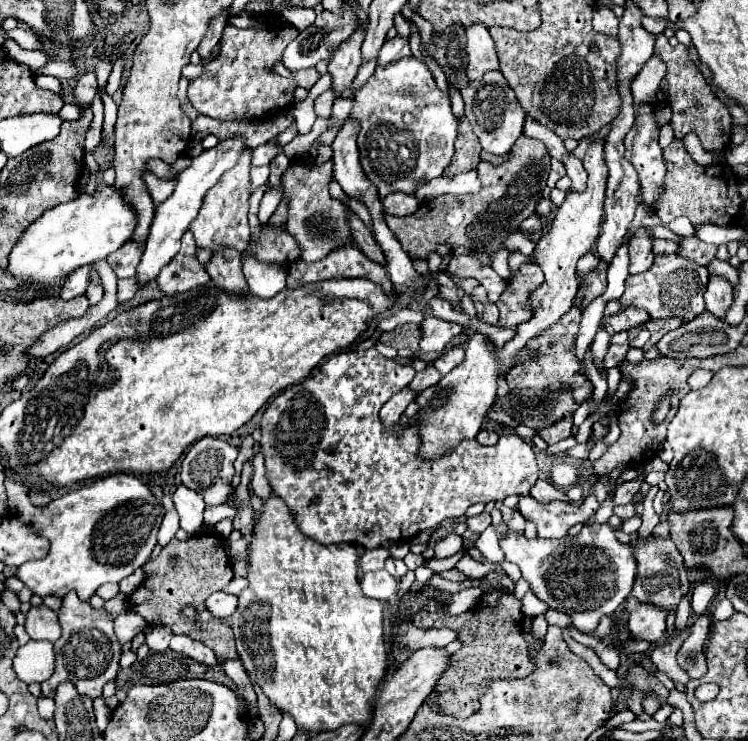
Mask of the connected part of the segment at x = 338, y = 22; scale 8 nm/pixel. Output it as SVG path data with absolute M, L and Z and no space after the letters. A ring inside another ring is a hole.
M345 2L343 16L323 10L315 24L299 32L299 36L285 48L283 66L289 70L313 68L317 62L333 56L337 46L353 34L357 28L357 18L353 18L353 8Z

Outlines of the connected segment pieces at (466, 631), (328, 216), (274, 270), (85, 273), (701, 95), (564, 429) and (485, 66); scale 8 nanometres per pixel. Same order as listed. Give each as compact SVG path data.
M493 590L483 596L475 608L465 614L451 616L439 614L433 616L433 626L447 626L459 632L459 640L463 648L451 656L449 670L437 682L439 706L443 714L451 714L457 718L467 718L477 712L479 698L485 692L487 682L491 678L523 678L533 672L529 644L521 630L521 602L503 590Z
M295 160L281 178L285 186L283 196L289 196L289 218L285 222L285 228L297 238L301 246L301 260L305 262L317 262L337 246L345 246L347 242L351 242L349 208L347 204L333 200L329 196L331 176L333 176L331 160L321 166L299 164Z
M243 256L243 274L249 290L259 298L273 298L285 288L287 266L285 264L261 264L253 258Z
M89 264L89 266L81 266L81 268L73 270L73 274L65 276L65 280L59 286L59 296L63 300L71 300L71 298L83 294L87 290L87 280L89 280L91 270L93 270L93 266Z
M661 34L655 42L655 54L659 54L667 64L665 80L669 82L669 104L673 108L671 126L675 130L675 138L683 138L685 134L695 132L701 138L705 150L725 150L731 142L731 116L725 104L709 90L695 64L687 58L687 46L671 46L669 40Z
M565 418L565 420L561 420L561 422L545 428L545 430L539 430L539 434L547 444L557 444L559 440L565 440L569 436L571 426L573 426L573 420Z
M473 24L465 30L465 52L467 52L467 66L465 74L469 80L481 78L485 70L497 70L499 60L491 40L491 34L485 24Z

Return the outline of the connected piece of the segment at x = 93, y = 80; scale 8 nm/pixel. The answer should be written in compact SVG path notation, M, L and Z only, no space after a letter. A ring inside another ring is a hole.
M95 72L83 74L83 76L77 80L77 88L75 88L75 92L73 92L75 102L77 102L79 106L91 104L91 100L93 100L95 94L97 94L97 90L99 90L99 86L97 86L97 76L95 76Z

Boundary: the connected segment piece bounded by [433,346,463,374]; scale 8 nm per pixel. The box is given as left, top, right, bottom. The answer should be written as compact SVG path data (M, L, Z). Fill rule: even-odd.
M455 346L455 348L449 350L443 358L437 358L435 362L433 362L433 366L435 366L441 374L447 374L447 372L451 372L461 360L463 360L463 348L461 348L461 346Z

